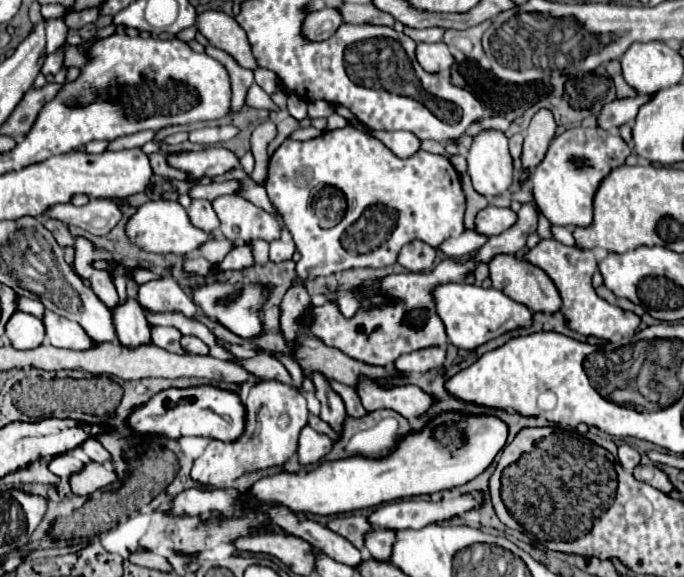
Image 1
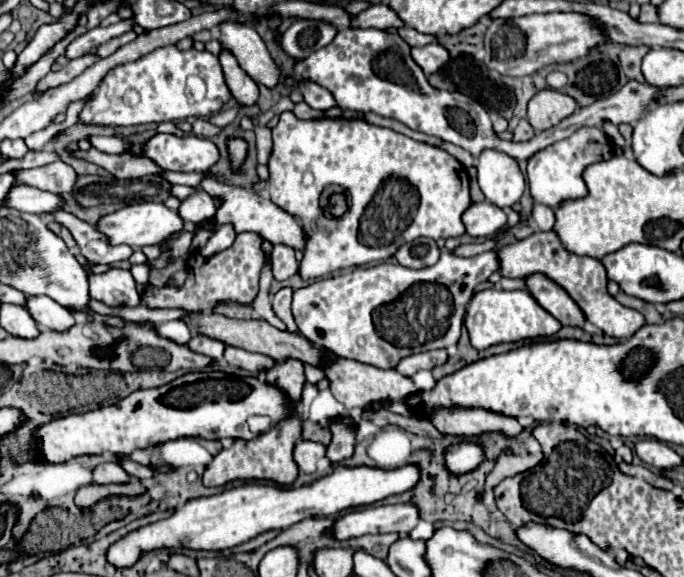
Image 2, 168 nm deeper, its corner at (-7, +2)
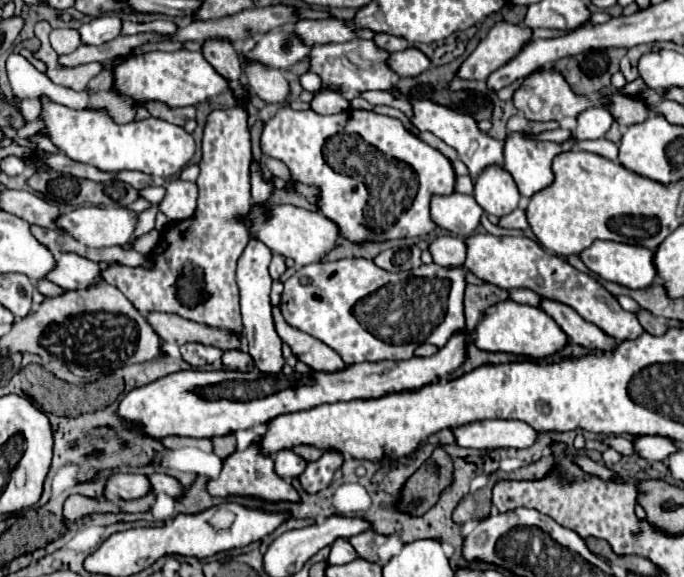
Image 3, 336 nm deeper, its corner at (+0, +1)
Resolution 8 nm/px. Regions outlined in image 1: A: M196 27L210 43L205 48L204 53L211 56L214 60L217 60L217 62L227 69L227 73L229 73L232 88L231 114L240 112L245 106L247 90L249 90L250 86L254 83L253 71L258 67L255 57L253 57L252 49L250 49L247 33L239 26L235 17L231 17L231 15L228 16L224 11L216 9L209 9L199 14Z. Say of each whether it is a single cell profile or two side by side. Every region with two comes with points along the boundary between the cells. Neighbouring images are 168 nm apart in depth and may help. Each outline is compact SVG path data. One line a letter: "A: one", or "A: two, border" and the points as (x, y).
A: two, border (210, 44), (223, 49), (240, 65), (252, 71)

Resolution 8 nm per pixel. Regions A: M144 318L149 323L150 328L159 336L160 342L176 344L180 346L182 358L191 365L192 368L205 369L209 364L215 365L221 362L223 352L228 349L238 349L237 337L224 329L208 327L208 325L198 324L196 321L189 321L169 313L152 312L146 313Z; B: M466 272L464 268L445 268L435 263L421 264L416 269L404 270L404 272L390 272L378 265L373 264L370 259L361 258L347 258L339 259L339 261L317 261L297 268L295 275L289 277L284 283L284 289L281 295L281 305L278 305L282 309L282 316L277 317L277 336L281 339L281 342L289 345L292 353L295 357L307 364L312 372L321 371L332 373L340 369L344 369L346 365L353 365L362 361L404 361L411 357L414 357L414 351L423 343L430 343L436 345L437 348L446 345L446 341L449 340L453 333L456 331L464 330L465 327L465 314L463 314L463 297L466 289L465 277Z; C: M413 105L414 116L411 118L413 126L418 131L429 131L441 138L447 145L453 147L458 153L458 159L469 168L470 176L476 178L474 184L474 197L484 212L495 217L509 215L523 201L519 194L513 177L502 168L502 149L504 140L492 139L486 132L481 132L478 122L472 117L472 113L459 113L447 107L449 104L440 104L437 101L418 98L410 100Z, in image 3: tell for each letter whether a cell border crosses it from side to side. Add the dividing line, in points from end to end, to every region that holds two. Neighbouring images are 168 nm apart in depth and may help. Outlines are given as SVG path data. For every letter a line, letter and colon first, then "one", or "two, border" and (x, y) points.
A: two, border (180, 346), (183, 343), (197, 342), (211, 344), (223, 351)
B: two, border (283, 316), (287, 323), (327, 344), (345, 365)
C: two, border (501, 166), (491, 164), (476, 178)

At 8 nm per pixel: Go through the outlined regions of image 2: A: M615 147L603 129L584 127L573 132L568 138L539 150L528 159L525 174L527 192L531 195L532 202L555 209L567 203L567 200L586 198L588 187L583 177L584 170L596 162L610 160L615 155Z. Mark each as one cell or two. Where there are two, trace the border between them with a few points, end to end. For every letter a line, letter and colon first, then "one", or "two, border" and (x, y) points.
A: one

